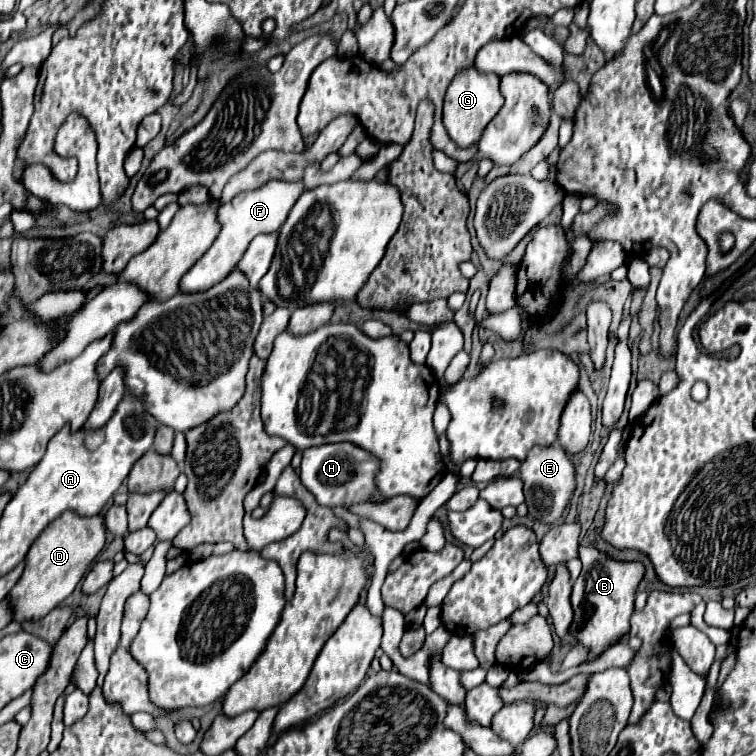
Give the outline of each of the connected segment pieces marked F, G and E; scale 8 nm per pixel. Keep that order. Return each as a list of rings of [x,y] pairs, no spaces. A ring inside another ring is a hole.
[[[271,179],[263,187],[237,195],[235,199],[231,199],[231,203],[221,205],[217,211],[217,223],[221,223],[221,231],[217,239],[213,241],[211,249],[183,275],[181,291],[187,291],[187,293],[207,291],[207,287],[213,287],[215,283],[223,281],[235,269],[235,263],[245,255],[253,237],[257,237],[259,233],[277,231],[283,225],[283,221],[287,219],[289,211],[293,209],[293,205],[297,203],[303,191],[305,191],[305,185],[301,181],[289,183],[289,181]]]
[[[475,67],[461,71],[455,77],[455,81],[449,85],[445,103],[443,103],[443,125],[447,129],[447,135],[457,143],[457,147],[463,147],[463,149],[479,143],[487,123],[497,115],[501,105],[503,105],[503,97],[499,93],[497,75],[479,73]]]
[[[555,441],[551,447],[533,447],[521,465],[521,479],[525,491],[525,503],[533,519],[541,519],[547,525],[557,521],[575,491],[575,465],[567,451]]]

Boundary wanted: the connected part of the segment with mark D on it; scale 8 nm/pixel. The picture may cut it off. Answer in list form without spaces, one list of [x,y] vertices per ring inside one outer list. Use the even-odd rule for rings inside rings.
[[[63,513],[59,519],[55,519],[55,523],[51,523],[39,535],[39,539],[35,539],[31,551],[27,551],[23,575],[9,591],[9,599],[11,603],[15,603],[13,621],[17,623],[39,621],[63,599],[67,599],[87,573],[93,559],[99,555],[103,545],[105,545],[105,525],[101,515],[97,515],[95,519],[79,519],[79,515]]]

